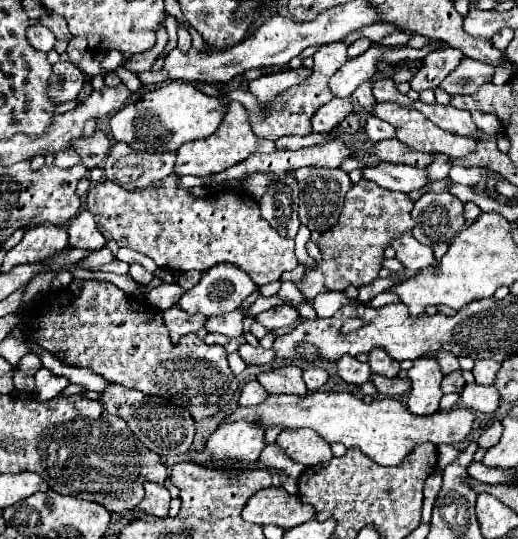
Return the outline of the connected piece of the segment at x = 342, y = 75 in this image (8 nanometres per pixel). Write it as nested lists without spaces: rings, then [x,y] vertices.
[[[374,43],[364,55],[346,61],[344,67],[336,75],[332,75],[332,81],[328,81],[328,87],[332,89],[334,97],[348,97],[364,79],[370,79],[376,73],[378,59],[384,59],[386,63],[396,63],[400,59],[424,59],[436,49],[436,46],[435,43],[431,43],[426,46],[426,52],[424,52],[422,49],[382,47]]]

